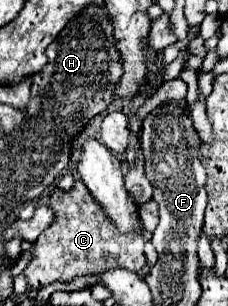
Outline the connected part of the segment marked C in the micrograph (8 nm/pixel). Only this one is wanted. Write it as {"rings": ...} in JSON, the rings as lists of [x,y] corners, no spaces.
{"rings":[[[76,180],[70,192],[56,188],[48,198],[48,206],[54,212],[54,224],[50,224],[38,236],[32,260],[24,270],[30,288],[42,288],[56,280],[70,282],[76,276],[88,276],[92,272],[100,272],[102,268],[112,266],[122,266],[138,272],[146,264],[146,240],[142,232],[118,232],[114,222],[106,216],[104,208],[92,198],[90,190],[82,180]]]}

